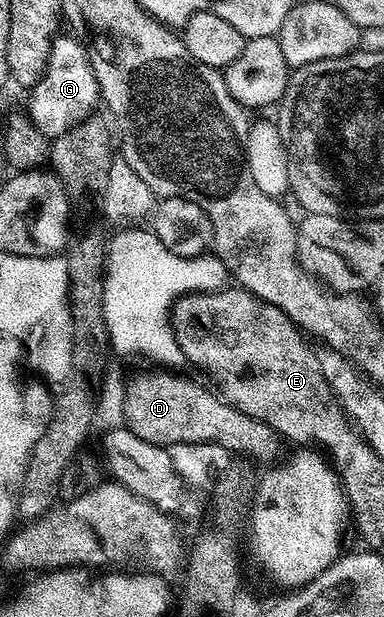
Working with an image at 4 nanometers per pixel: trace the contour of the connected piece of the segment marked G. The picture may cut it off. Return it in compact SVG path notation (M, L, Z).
M56 35L51 44L51 53L47 70L43 73L35 87L30 89L31 101L25 109L32 123L39 127L41 134L54 138L65 134L73 122L88 117L91 107L100 103L99 83L95 77L93 60L87 57L87 52L71 36Z

